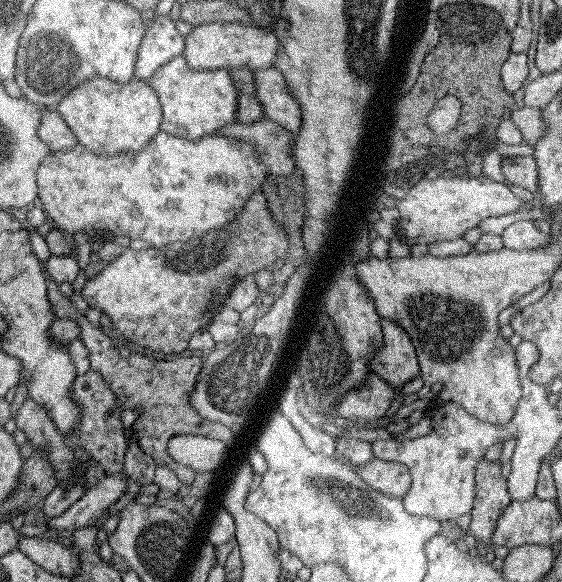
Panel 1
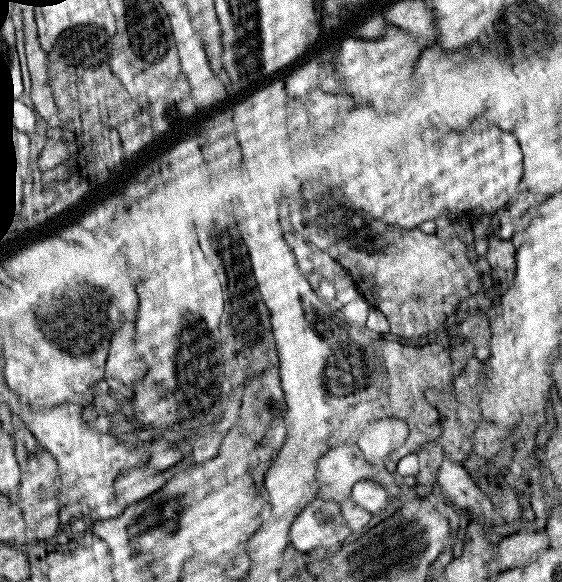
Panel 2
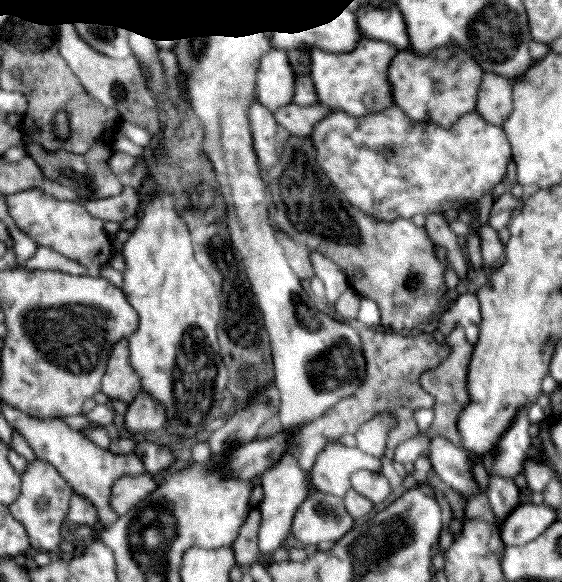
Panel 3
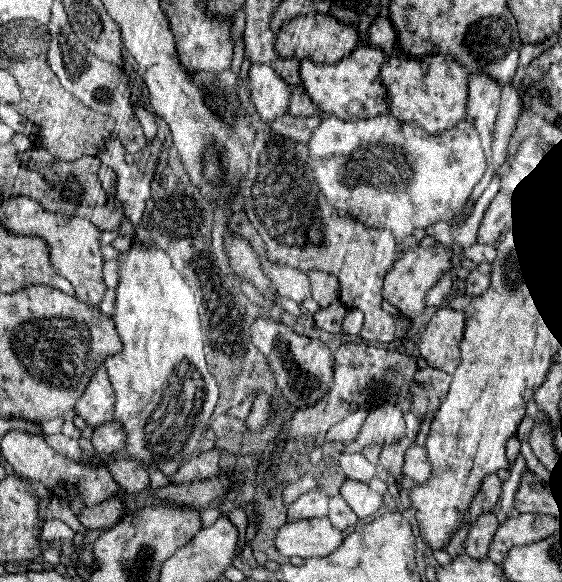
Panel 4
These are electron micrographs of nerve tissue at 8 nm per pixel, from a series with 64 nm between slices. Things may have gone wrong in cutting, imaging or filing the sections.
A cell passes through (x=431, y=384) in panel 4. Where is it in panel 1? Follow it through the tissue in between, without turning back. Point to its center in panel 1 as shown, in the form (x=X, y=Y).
(x=102, y=433)

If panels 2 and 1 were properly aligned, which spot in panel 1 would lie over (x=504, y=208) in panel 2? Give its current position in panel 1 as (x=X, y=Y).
(x=56, y=226)

